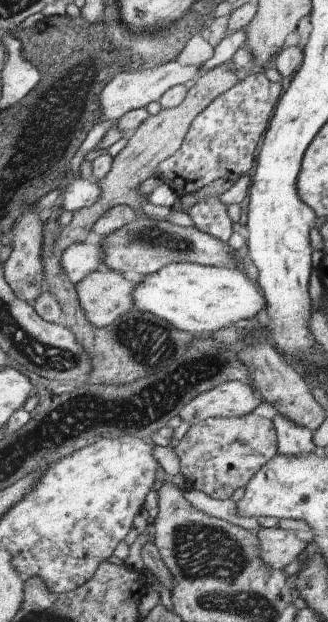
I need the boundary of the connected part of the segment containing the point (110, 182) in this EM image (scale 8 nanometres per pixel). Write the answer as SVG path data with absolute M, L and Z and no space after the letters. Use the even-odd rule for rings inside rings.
M223 64L218 65L196 78L196 85L189 89L186 98L178 106L162 109L156 115L148 115L144 122L131 135L127 136L128 142L113 157L108 174L97 180L96 184L101 190L99 199L96 199L96 202L93 202L90 206L75 210L71 222L59 229L58 239L54 243L55 256L56 254L60 255L63 250L74 243L84 243L88 238L88 234L92 232L93 224L109 208L118 204L128 204L132 208L138 206L138 188L140 188L140 184L154 174L160 162L178 152L191 122L198 116L198 113L202 112L217 96L232 88L240 77L242 77L241 73L232 73Z

